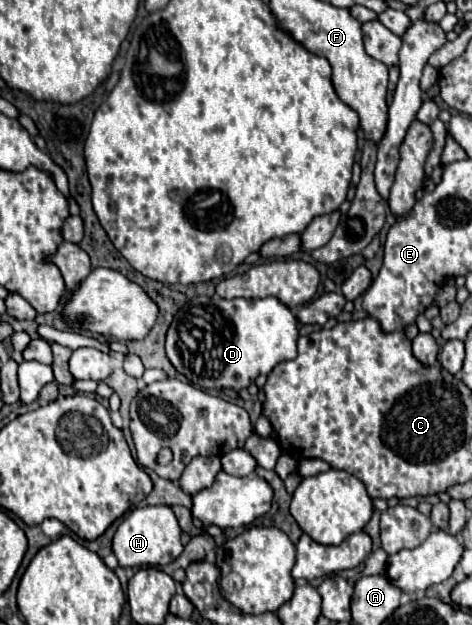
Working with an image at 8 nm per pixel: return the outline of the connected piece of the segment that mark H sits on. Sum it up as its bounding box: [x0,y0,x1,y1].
[113,507,183,567]

